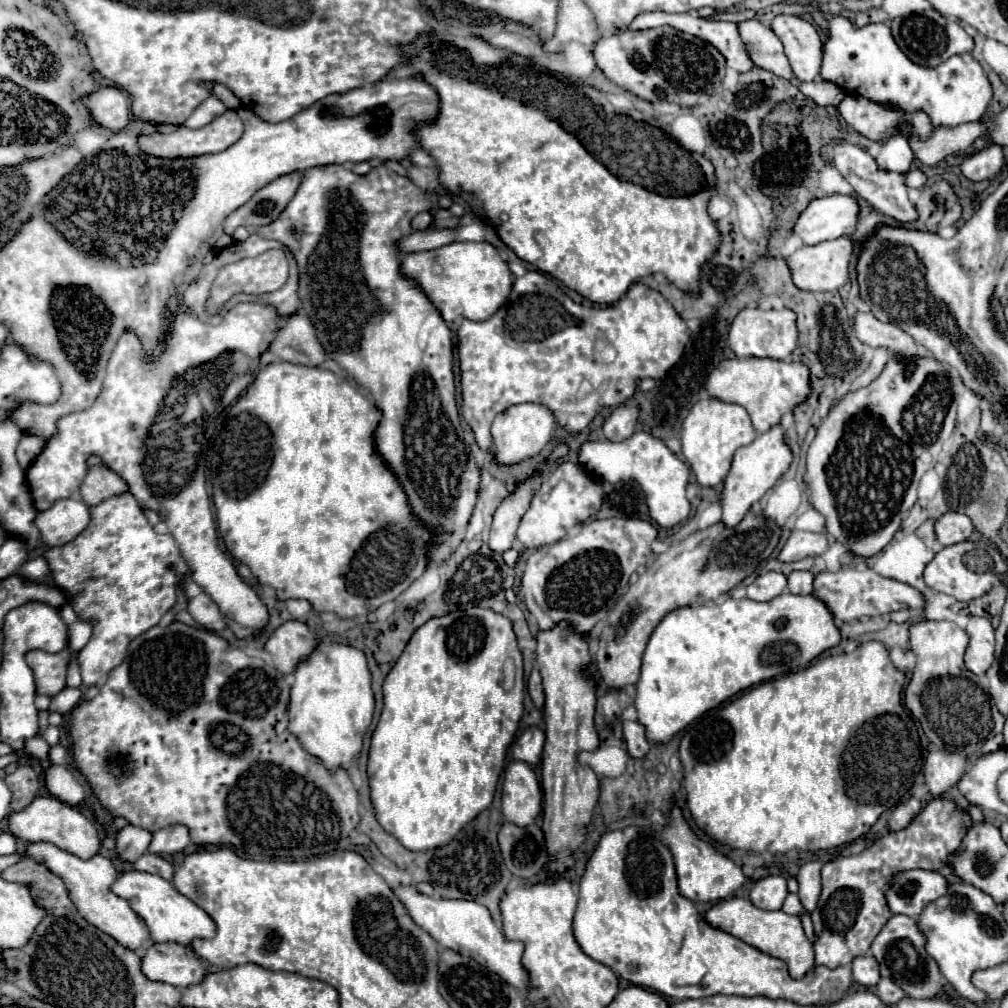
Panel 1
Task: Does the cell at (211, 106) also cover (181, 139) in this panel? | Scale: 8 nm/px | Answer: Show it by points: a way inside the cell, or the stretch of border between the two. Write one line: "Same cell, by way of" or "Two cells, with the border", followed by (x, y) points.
Two cells, with the border (184, 125), (188, 128), (193, 129), (202, 128), (202, 126), (207, 126), (216, 118), (219, 118), (224, 112), (226, 112), (227, 109)

